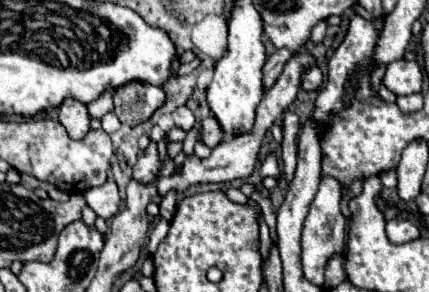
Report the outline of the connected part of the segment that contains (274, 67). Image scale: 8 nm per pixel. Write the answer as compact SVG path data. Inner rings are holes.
M280 48L280 50L276 50L276 52L266 60L264 70L262 70L262 72L264 72L264 88L266 88L266 90L278 80L278 76L280 76L284 64L286 64L290 58L292 58L292 50Z

